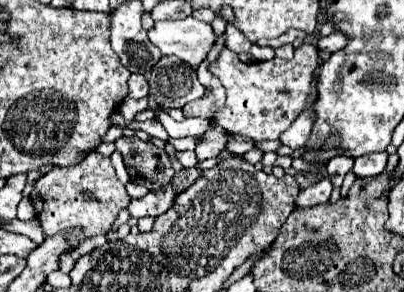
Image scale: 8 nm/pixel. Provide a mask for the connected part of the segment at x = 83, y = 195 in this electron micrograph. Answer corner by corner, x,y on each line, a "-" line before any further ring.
91,151
91,155
87,155
75,167
57,167
37,179
31,191
31,201
45,237
81,229
83,237
91,239
105,235
111,229
117,213
129,205
131,197
127,195
125,185
117,179
111,159
99,155
97,151

